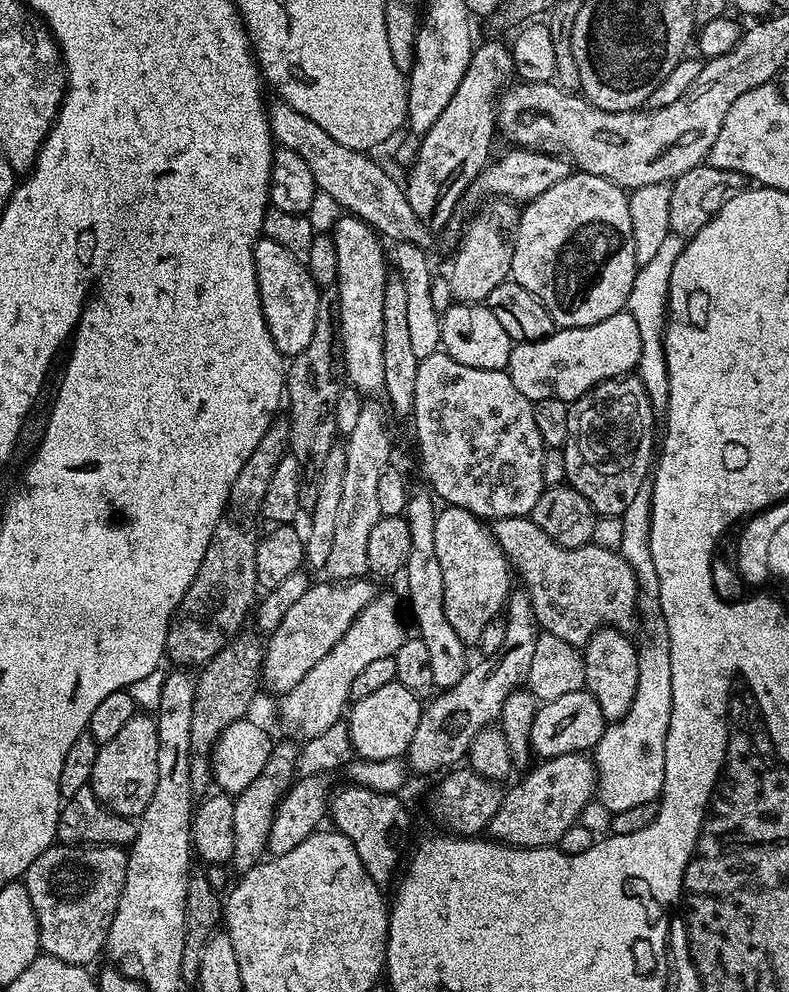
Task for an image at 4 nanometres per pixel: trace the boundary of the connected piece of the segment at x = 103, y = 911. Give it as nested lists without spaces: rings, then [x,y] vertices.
[[[55,843],[24,871],[22,882],[30,894],[34,914],[38,922],[40,951],[43,955],[62,958],[62,962],[91,965],[96,955],[105,951],[110,922],[114,922],[114,910],[118,910],[118,898],[122,898],[122,886],[126,882],[125,849],[109,844],[62,844]]]

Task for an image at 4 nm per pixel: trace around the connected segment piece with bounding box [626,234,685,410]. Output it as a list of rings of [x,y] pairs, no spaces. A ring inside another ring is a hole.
[[[669,234],[666,242],[654,253],[650,262],[639,265],[634,278],[634,286],[630,290],[630,298],[626,310],[638,322],[638,335],[642,337],[642,354],[638,365],[638,375],[642,386],[646,386],[646,394],[650,398],[653,409],[664,410],[668,407],[668,371],[664,357],[664,325],[668,314],[668,287],[670,274],[674,270],[674,262],[678,262],[678,254],[682,254],[685,241],[681,237]]]

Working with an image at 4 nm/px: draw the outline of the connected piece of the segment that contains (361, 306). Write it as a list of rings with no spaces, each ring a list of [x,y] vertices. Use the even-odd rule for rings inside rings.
[[[341,215],[336,229],[331,229],[334,250],[338,250],[338,274],[335,288],[338,290],[338,344],[342,349],[342,372],[347,383],[365,397],[372,398],[384,391],[382,374],[382,298],[386,294],[386,282],[390,264],[384,261],[384,248],[376,229],[359,216]]]

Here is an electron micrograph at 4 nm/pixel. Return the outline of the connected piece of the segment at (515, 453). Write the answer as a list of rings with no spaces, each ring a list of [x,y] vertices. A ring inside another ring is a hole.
[[[439,350],[430,354],[428,358],[422,360],[420,365],[418,366],[418,378],[414,382],[414,421],[416,420],[416,432],[420,435],[420,456],[424,459],[424,476],[428,479],[427,487],[431,489],[433,493],[441,501],[444,499],[443,503],[445,505],[461,508],[462,510],[470,510],[474,515],[483,518],[488,522],[495,522],[497,520],[505,520],[506,518],[510,518],[511,516],[528,516],[534,510],[534,502],[538,502],[538,498],[542,493],[544,493],[544,479],[542,478],[542,458],[544,457],[545,446],[542,442],[542,434],[538,434],[538,426],[534,423],[534,410],[532,409],[533,401],[530,401],[526,398],[526,394],[522,394],[522,390],[518,390],[518,386],[514,386],[514,382],[507,374],[507,371],[504,370],[478,370],[474,366],[462,366],[462,362],[458,362],[454,358],[450,358],[448,353]]]

